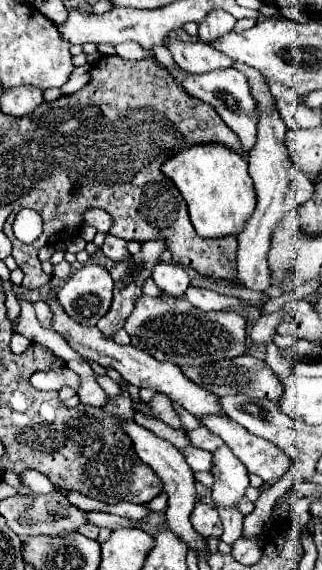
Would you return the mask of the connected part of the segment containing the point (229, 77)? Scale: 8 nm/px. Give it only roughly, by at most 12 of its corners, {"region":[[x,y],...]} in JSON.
{"region":[[234,69],[188,75],[188,95],[212,105],[248,153],[256,103]]}

